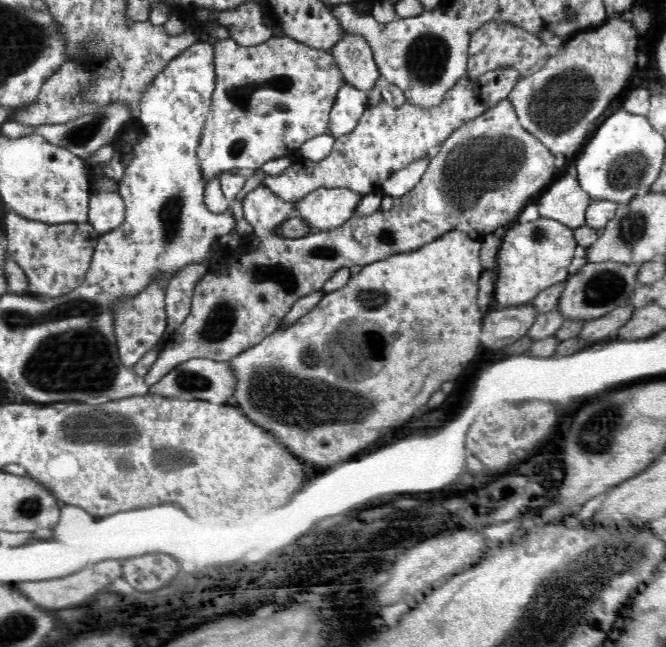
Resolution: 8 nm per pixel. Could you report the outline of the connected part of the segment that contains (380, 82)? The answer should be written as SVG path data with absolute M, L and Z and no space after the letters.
M345 32L330 52L336 59L345 84L368 92L368 106L381 102L381 90L388 82L379 73L371 46L366 39Z

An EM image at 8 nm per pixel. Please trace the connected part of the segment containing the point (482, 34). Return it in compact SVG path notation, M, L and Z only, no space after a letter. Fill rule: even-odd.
M488 22L471 34L466 77L472 80L485 72L510 66L514 68L518 66L522 76L527 76L528 69L532 67L537 58L545 55L543 47L536 33L529 33L508 22Z

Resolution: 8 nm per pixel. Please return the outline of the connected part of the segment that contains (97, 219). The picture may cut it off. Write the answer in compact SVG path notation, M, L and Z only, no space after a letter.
M91 189L87 222L101 235L120 227L125 217L125 202L120 193Z

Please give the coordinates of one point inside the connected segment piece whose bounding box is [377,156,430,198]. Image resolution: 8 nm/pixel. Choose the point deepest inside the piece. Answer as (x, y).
(399, 183)

